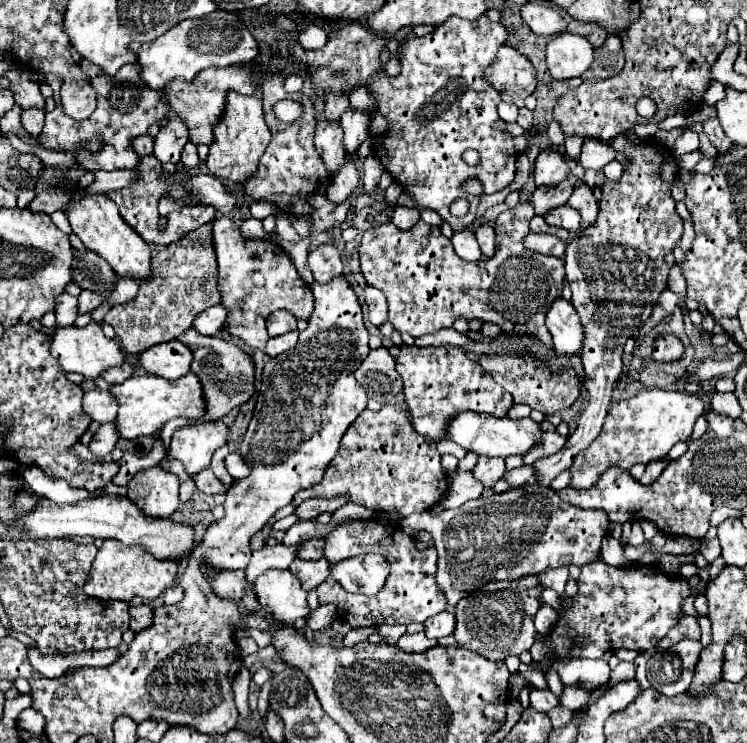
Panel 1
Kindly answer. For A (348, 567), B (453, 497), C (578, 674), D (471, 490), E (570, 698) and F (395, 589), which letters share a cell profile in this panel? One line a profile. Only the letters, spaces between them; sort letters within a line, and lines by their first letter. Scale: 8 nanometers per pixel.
A
B D
C
E
F

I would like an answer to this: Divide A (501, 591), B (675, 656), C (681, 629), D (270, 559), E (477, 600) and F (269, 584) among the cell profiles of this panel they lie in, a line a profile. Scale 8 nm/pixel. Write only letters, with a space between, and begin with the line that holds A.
A E
B
C
D
F

